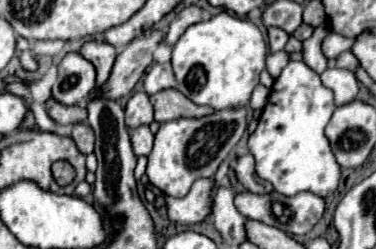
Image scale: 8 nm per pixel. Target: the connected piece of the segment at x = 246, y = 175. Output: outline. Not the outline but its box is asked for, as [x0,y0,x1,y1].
[236,153,264,193]

